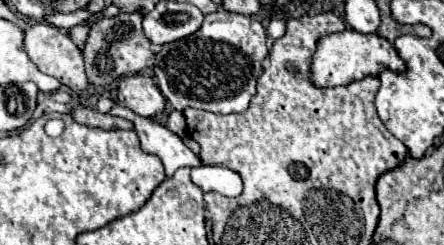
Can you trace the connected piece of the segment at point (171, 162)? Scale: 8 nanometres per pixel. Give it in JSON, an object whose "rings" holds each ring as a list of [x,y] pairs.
{"rings":[[[116,103],[112,109],[112,115],[124,117],[134,123],[134,131],[140,137],[142,151],[158,155],[166,167],[166,175],[172,177],[176,169],[180,167],[198,167],[200,159],[184,145],[184,141],[164,127],[160,121],[154,117],[140,117],[132,109],[124,107],[122,103]]]}

